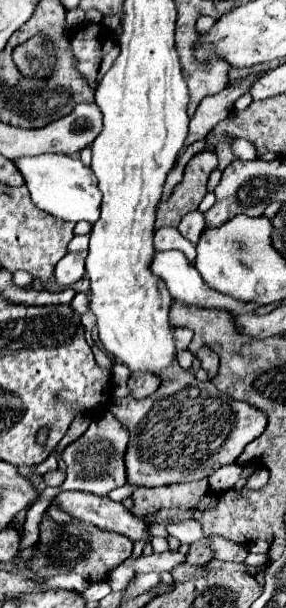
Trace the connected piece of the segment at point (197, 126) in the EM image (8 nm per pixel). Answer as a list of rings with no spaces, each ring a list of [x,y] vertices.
[[[251,75],[251,77],[247,77],[245,83],[229,85],[229,87],[225,87],[223,91],[219,91],[219,93],[215,93],[215,95],[209,95],[209,97],[205,97],[205,99],[201,101],[201,105],[199,105],[197,111],[195,111],[195,115],[191,117],[189,133],[179,156],[185,152],[189,145],[193,145],[195,141],[205,139],[205,137],[209,135],[209,131],[233,111],[233,103],[237,101],[237,97],[241,97],[243,93],[247,93],[247,85],[249,85],[249,81],[255,79],[255,77],[257,77],[257,75]]]

